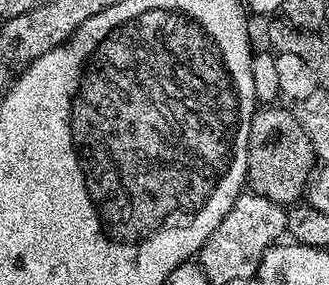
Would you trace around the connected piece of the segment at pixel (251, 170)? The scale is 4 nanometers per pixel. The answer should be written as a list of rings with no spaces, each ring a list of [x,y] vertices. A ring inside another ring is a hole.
[[[262,107],[255,112],[254,121],[248,127],[250,135],[250,154],[248,155],[248,185],[253,192],[262,193],[268,199],[283,207],[290,207],[299,200],[298,188],[303,188],[302,160],[312,153],[312,142],[306,135],[293,112],[279,107]]]

